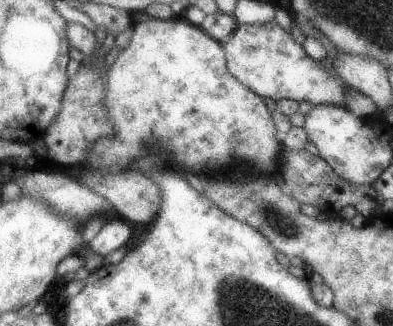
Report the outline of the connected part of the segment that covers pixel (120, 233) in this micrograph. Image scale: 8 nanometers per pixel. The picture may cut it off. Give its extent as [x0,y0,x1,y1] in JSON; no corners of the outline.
[86,217,132,257]

